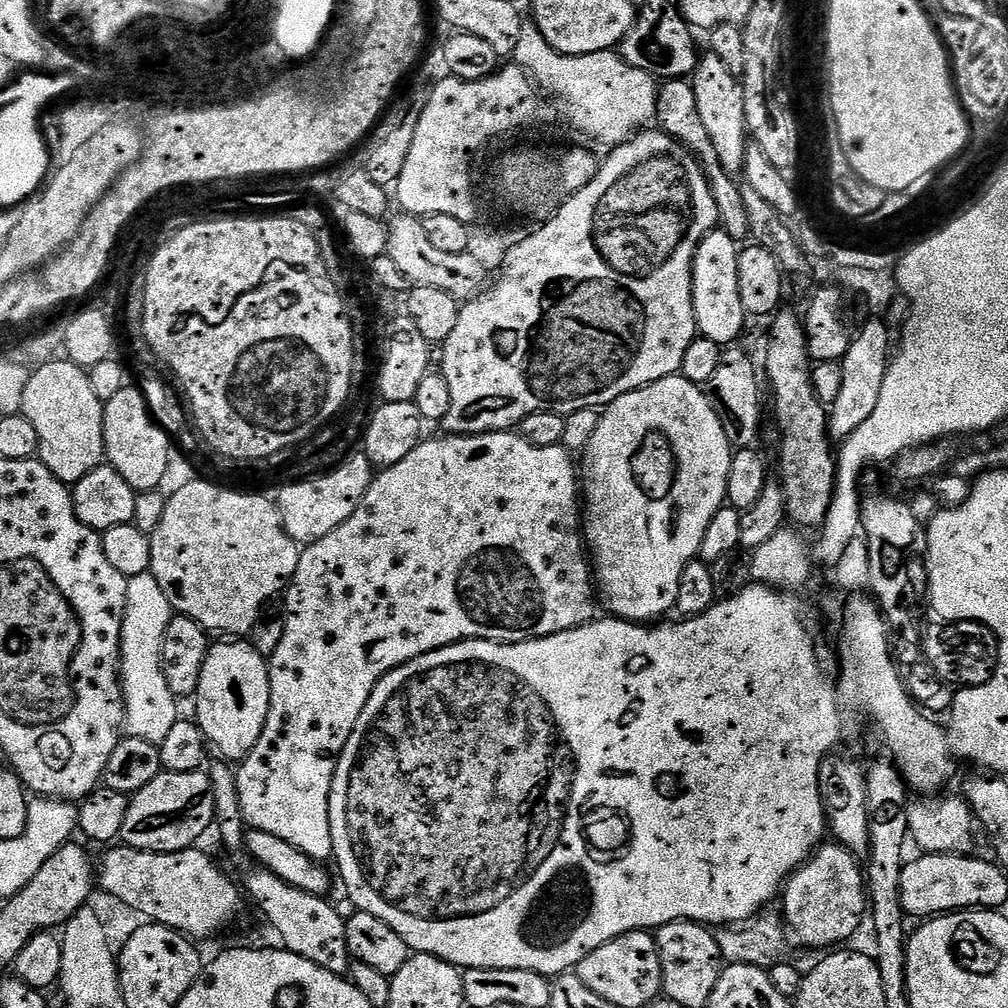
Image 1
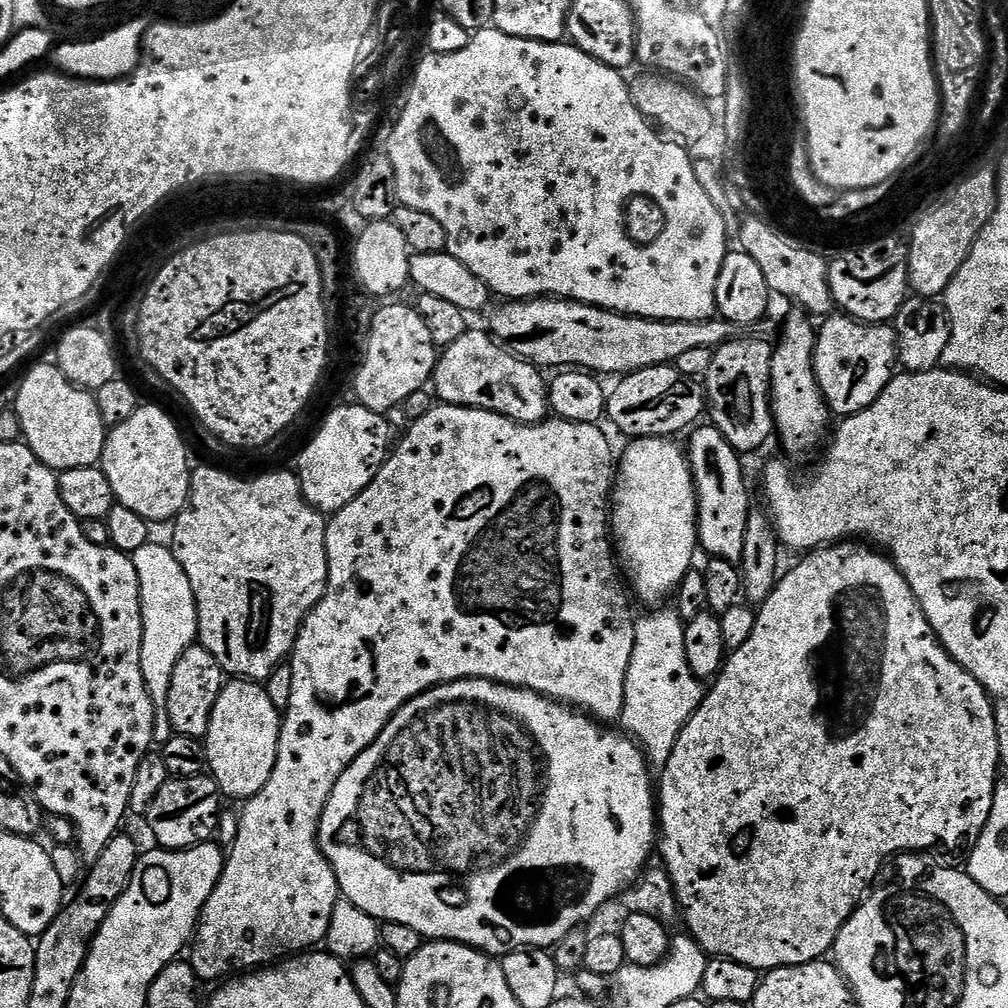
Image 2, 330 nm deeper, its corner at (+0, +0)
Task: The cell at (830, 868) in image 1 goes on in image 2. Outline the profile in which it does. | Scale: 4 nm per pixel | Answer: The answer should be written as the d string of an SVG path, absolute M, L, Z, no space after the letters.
M841 542L807 553L788 573L786 572L777 579L770 598L766 598L766 602L759 605L758 611L755 613L756 621L750 638L742 643L740 649L734 649L730 652L719 676L711 681L710 687L705 691L704 701L700 703L696 713L688 719L684 729L678 734L678 742L674 742L674 754L670 754L670 762L666 762L666 766L658 776L658 856L664 859L661 860L662 867L666 869L668 876L672 879L672 885L680 903L682 924L688 927L685 928L687 935L696 940L700 944L701 950L706 952L709 957L742 962L757 970L789 968L795 964L808 964L812 960L827 957L836 947L836 939L842 926L855 914L857 904L873 887L874 881L872 879L879 874L880 867L884 863L887 865L893 858L901 854L924 854L927 853L927 848L936 847L945 848L948 851L948 856L952 859L949 861L960 862L967 858L974 850L975 843L978 842L979 835L982 834L983 827L986 826L987 818L990 816L991 807L994 805L995 788L998 783L996 771L1001 771L1002 768L998 730L996 729L991 696L944 649L944 645L940 643L940 639L936 637L936 632L930 626L914 590L910 590L906 578L883 551L864 542Z

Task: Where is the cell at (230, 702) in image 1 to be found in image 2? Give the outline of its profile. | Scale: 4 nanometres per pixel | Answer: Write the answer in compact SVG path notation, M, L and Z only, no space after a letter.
M239 678L229 679L225 683L218 694L218 702L214 702L208 735L203 741L204 749L208 751L207 771L225 797L233 796L239 802L247 802L254 794L258 794L258 790L262 790L262 786L266 786L278 754L281 719L282 713L274 706L274 702L270 702L263 683Z

